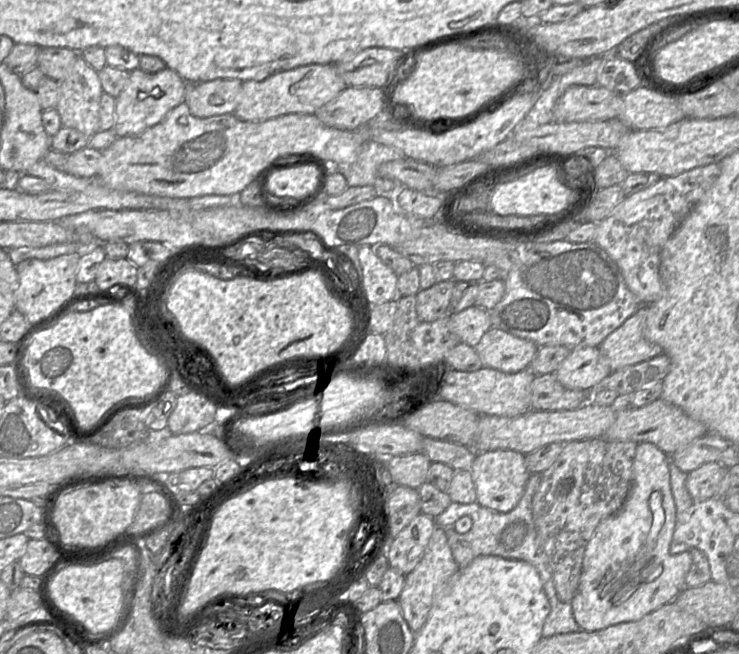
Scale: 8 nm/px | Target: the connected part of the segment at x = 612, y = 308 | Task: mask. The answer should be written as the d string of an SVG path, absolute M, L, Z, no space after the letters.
M521 241L521 245L517 245L514 250L519 253L518 265L502 277L505 283L504 295L496 306L488 310L491 328L529 340L538 347L565 346L572 351L587 346L598 347L638 309L638 300L628 289L618 264L594 241Z

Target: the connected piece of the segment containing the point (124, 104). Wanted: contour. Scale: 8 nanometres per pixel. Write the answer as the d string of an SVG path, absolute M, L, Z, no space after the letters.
M167 67L156 73L148 73L139 68L132 71L127 85L115 98L113 131L117 138L140 136L160 123L176 106L184 102L186 84L177 72Z

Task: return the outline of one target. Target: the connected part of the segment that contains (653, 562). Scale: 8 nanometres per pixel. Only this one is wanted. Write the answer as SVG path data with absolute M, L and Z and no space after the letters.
M641 442L637 445L632 466L633 482L624 504L616 514L609 516L599 523L593 536L586 545L579 585L571 600L573 617L581 630L589 632L598 631L619 623L640 620L650 612L673 601L685 588L685 578L692 565L692 556L690 551L684 551L677 555L672 555L670 553L670 544L676 526L676 505L671 489L669 467L670 458L660 448L649 442Z

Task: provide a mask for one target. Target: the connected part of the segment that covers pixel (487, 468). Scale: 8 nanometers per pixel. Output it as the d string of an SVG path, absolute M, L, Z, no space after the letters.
M492 450L477 453L470 474L474 483L476 502L492 511L505 513L520 500L530 476L525 466L525 455L512 450Z

